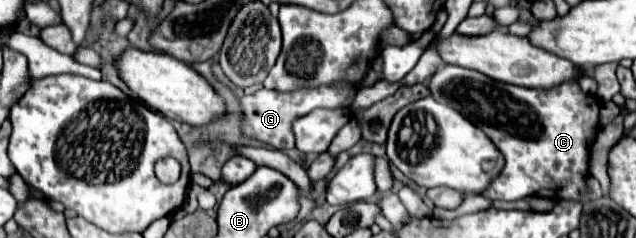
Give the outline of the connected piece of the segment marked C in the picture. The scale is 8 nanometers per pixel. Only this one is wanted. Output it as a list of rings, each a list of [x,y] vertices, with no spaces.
[[[445,66],[433,74],[429,88],[431,88],[431,96],[437,102],[459,110],[477,128],[481,128],[505,158],[503,170],[499,172],[499,176],[493,178],[491,186],[483,190],[481,196],[491,200],[521,200],[527,196],[541,196],[549,200],[573,200],[579,204],[591,200],[589,182],[587,182],[587,178],[591,176],[589,156],[597,132],[601,128],[601,118],[599,118],[601,104],[597,102],[597,96],[583,94],[577,82],[563,82],[549,90],[521,88],[491,80],[477,70],[469,70],[461,66]]]

